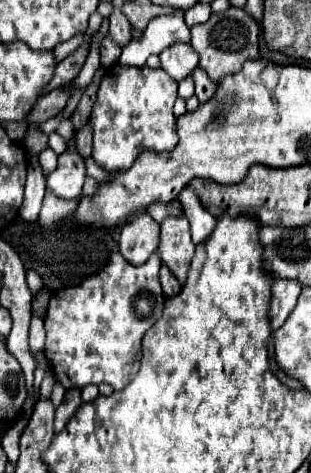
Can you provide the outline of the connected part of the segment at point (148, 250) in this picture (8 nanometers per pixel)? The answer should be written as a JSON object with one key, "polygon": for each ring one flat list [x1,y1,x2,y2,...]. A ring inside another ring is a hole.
{"polygon":[[138,213,120,229,120,253,132,265,142,265,160,243,160,225,148,215]]}

